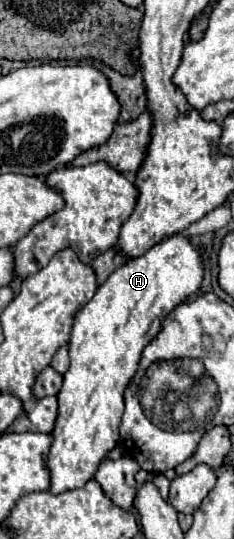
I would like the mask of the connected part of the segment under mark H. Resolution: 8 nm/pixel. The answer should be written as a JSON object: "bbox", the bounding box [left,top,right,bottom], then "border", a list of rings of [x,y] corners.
{"bbox":[47,235,203,493],"border":[[[171,235],[169,239],[153,245],[141,257],[127,259],[117,267],[109,279],[97,289],[93,299],[75,315],[69,341],[71,367],[63,377],[63,387],[57,395],[59,417],[53,429],[53,445],[47,457],[47,467],[51,471],[51,493],[63,493],[83,487],[93,479],[99,463],[119,441],[119,423],[123,415],[123,391],[139,367],[143,349],[157,337],[163,317],[181,305],[189,295],[193,295],[203,281],[203,247],[193,245],[185,235]]]}

